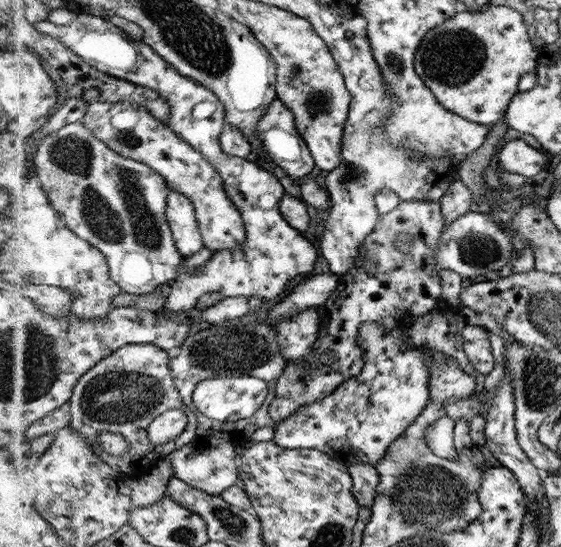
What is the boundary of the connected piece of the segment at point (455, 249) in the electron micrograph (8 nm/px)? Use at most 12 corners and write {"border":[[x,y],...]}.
{"border":[[482,209],[445,228],[438,271],[505,271],[512,241]]}

